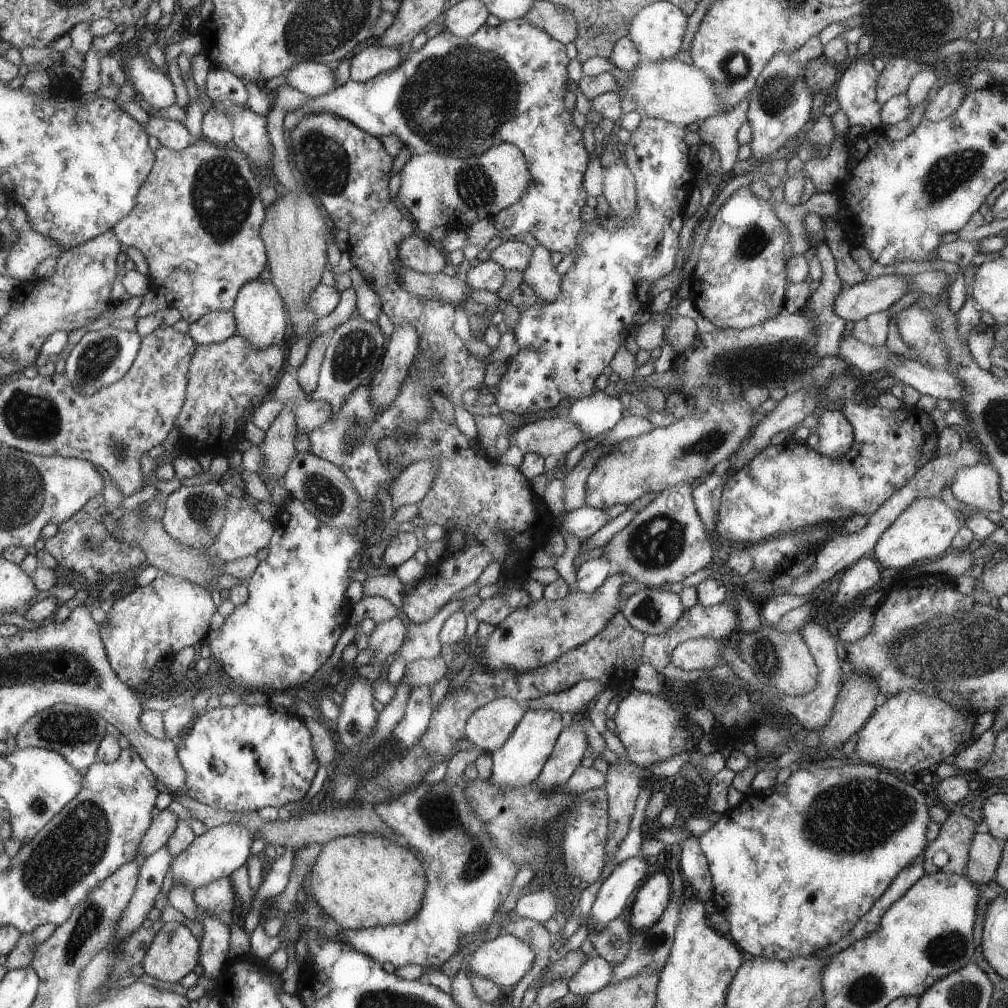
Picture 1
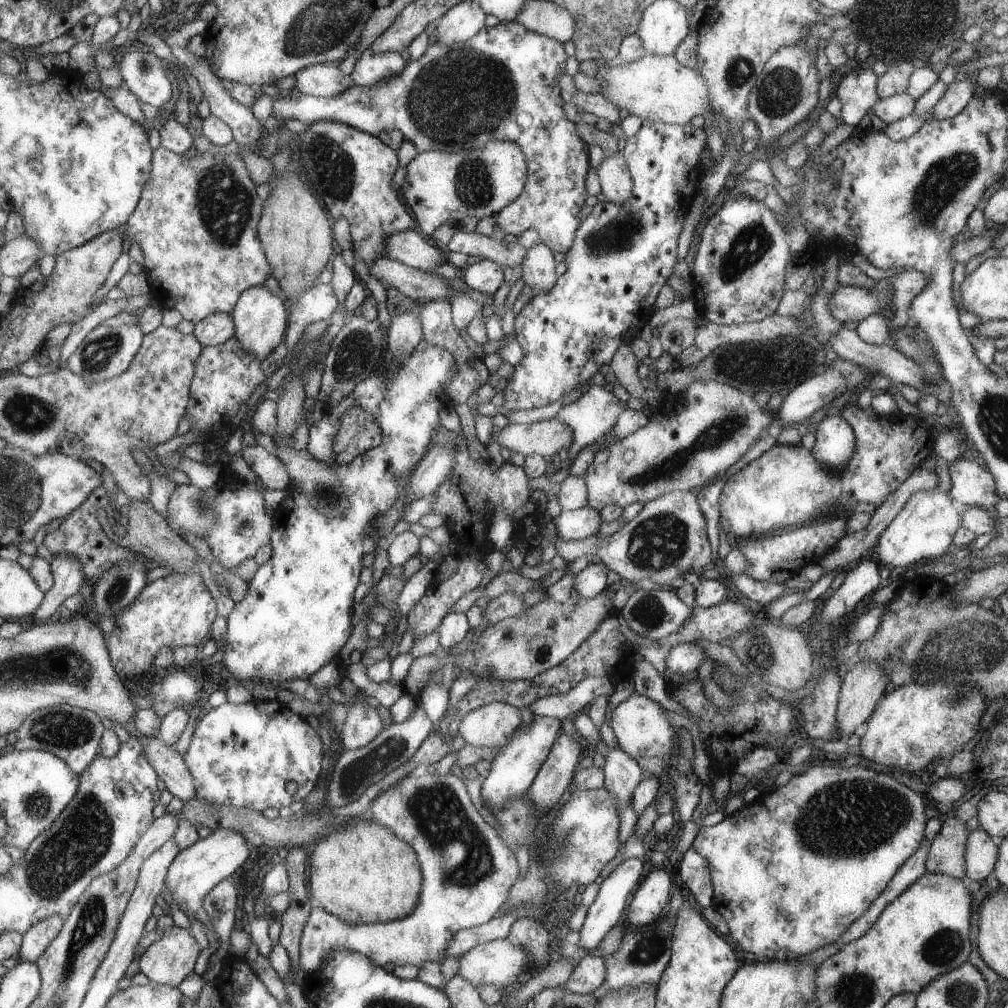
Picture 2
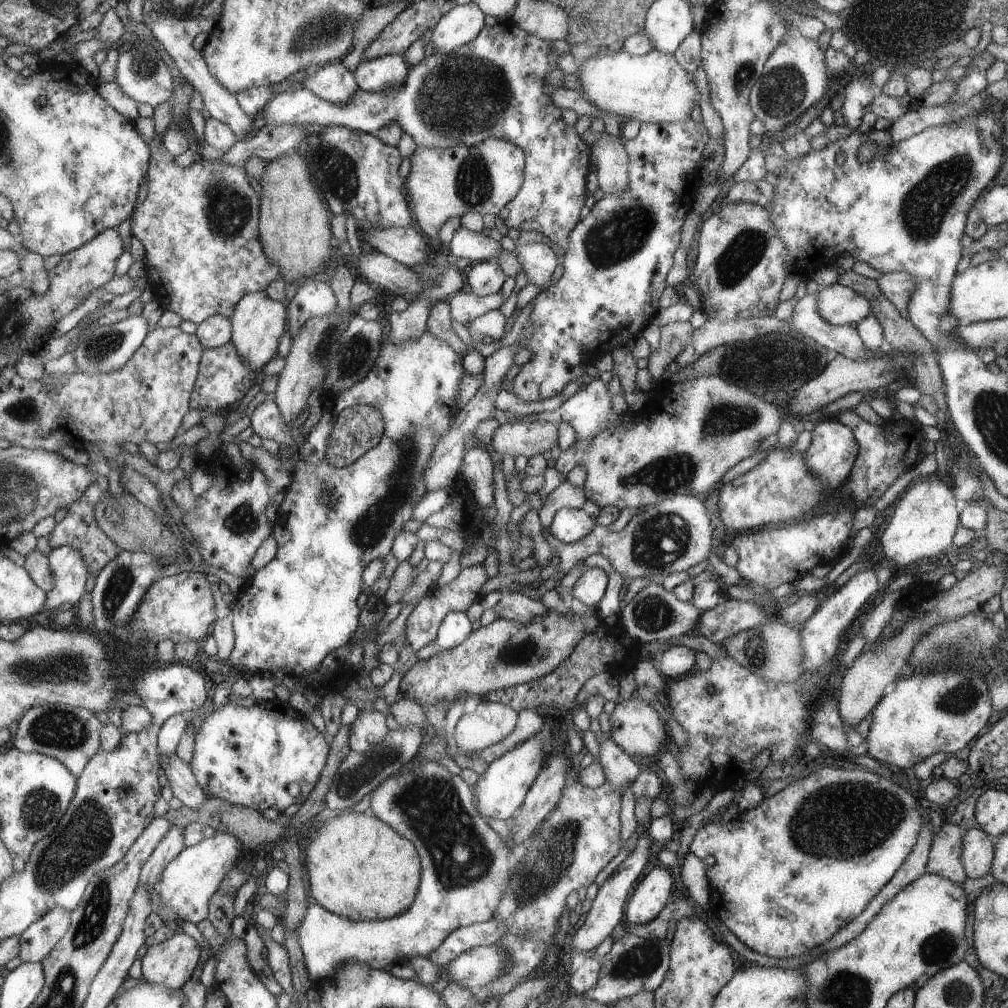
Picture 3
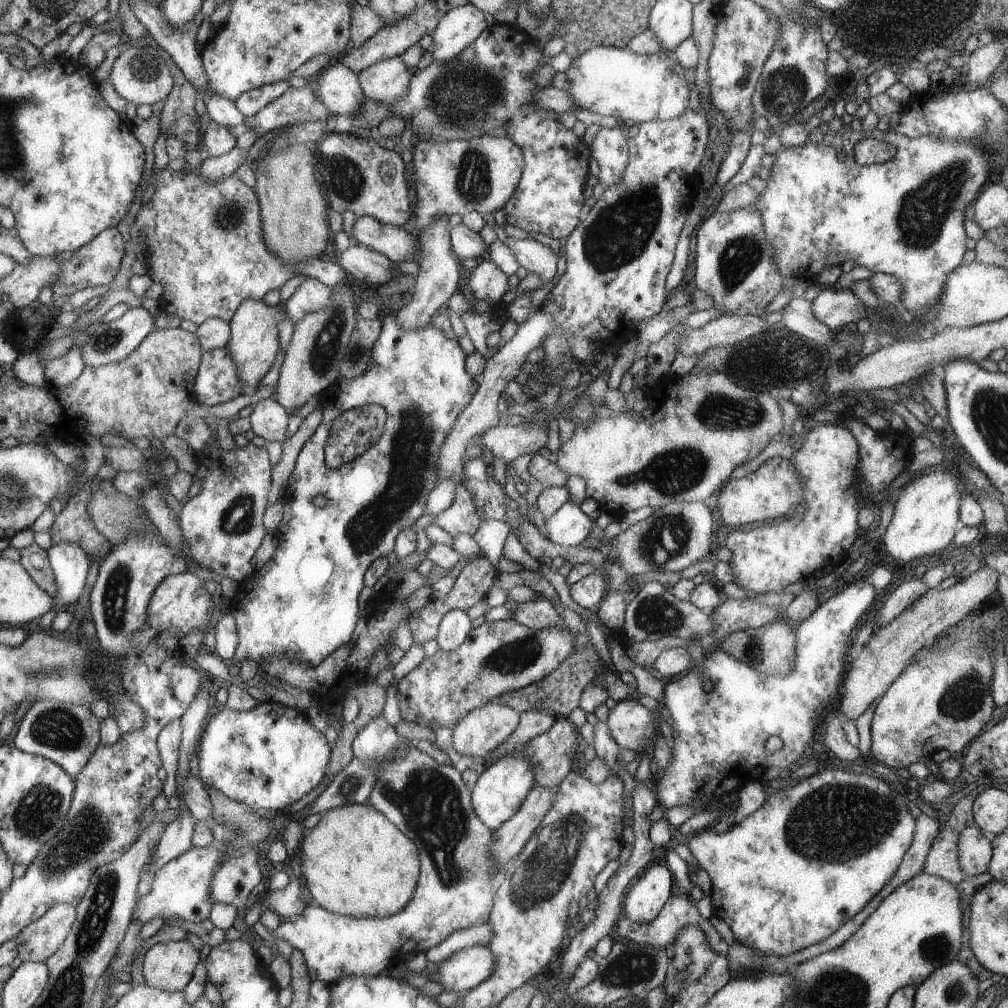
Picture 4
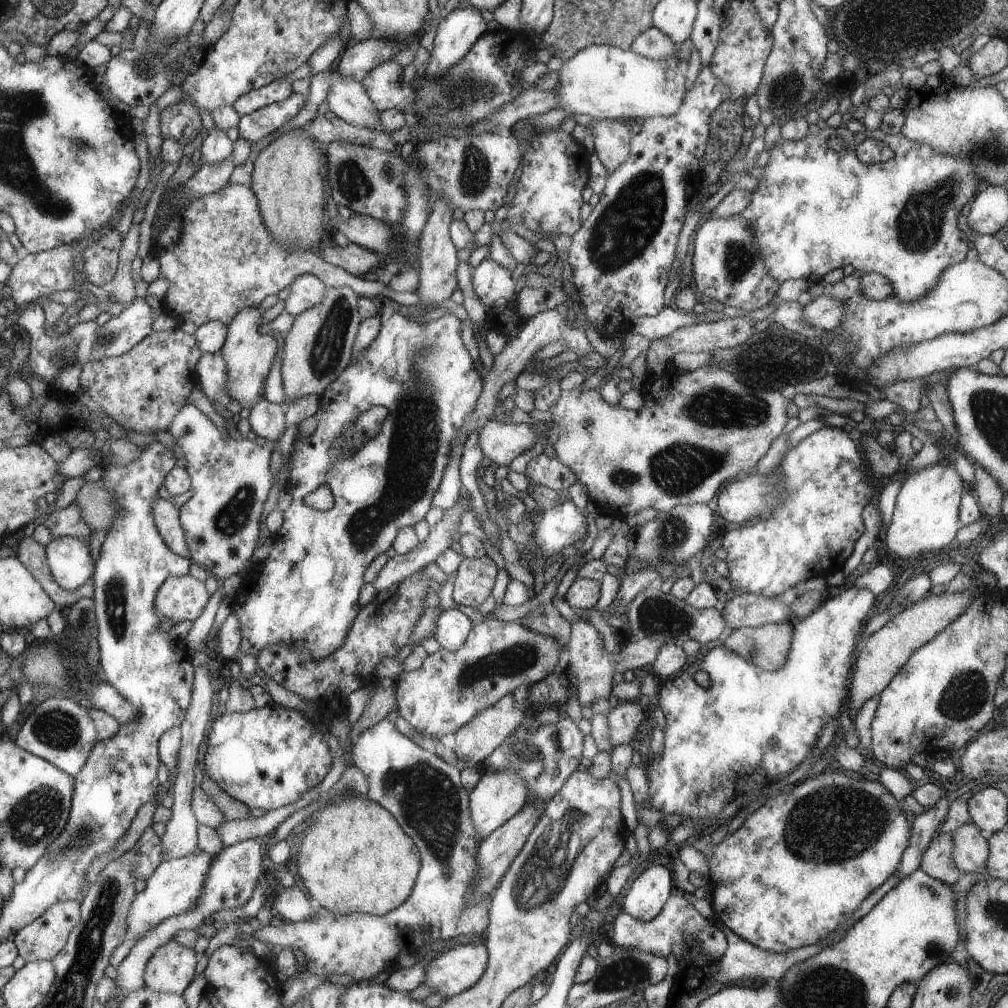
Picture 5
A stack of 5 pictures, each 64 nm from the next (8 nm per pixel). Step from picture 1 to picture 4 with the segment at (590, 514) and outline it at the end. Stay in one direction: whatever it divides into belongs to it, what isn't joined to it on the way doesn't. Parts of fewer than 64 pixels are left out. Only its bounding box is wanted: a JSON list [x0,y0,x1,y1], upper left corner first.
[546,500,594,547]

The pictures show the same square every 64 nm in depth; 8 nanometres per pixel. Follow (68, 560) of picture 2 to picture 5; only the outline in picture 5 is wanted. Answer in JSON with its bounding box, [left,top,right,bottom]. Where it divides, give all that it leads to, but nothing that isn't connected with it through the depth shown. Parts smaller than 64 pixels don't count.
[45,536,96,592]

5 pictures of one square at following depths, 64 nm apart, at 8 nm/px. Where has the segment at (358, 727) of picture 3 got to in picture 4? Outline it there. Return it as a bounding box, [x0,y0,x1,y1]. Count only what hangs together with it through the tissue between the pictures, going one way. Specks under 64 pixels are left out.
[269,715,502,984]

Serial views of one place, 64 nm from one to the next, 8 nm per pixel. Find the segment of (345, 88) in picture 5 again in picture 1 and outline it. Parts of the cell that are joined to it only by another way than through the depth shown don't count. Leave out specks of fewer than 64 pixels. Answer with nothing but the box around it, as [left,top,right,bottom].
[285,62,338,97]

